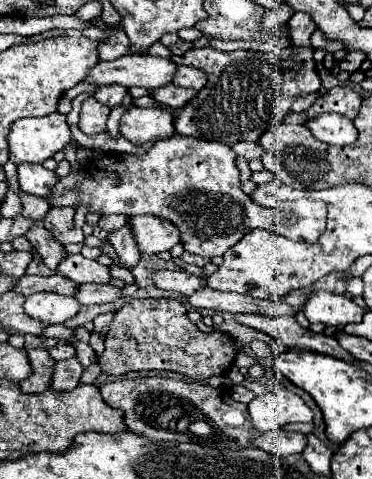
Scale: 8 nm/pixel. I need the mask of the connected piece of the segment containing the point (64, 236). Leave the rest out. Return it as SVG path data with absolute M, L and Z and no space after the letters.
M50 208L44 216L44 228L52 232L52 236L62 244L82 244L84 232L74 226L74 208Z

